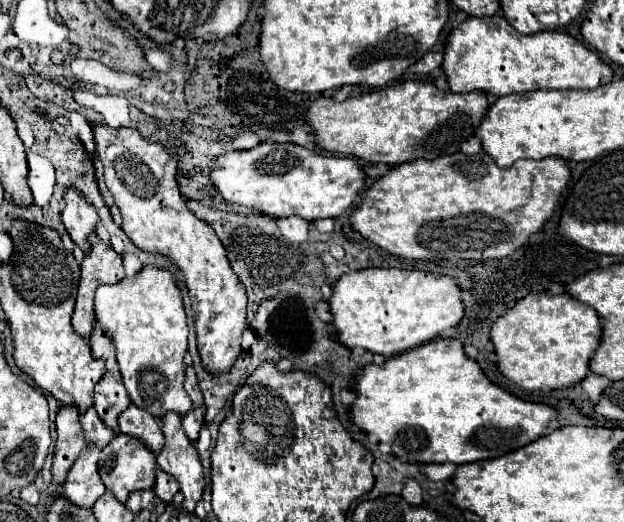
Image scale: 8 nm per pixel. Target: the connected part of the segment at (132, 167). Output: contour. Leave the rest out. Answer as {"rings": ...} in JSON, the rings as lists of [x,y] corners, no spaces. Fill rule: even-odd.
{"rings":[[[93,127],[95,155],[103,161],[105,183],[123,213],[125,235],[147,253],[161,253],[183,273],[189,299],[193,303],[197,349],[203,367],[213,373],[227,373],[243,353],[241,335],[247,329],[247,293],[233,273],[225,247],[215,231],[201,223],[185,205],[175,171],[177,159],[171,149],[145,141],[137,129]]]}

